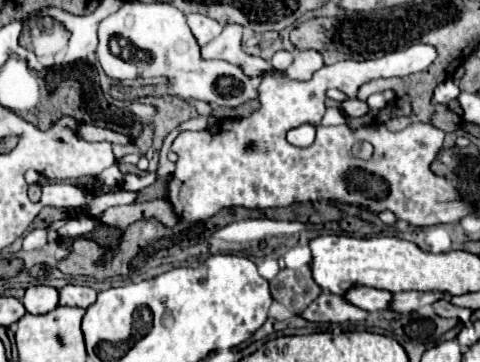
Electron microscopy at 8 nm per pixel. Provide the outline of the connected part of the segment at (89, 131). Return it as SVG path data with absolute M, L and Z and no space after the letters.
M79 124L79 132L81 136L85 136L85 140L105 140L111 144L129 144L131 138L119 132L113 132L109 128L99 128L93 124Z

